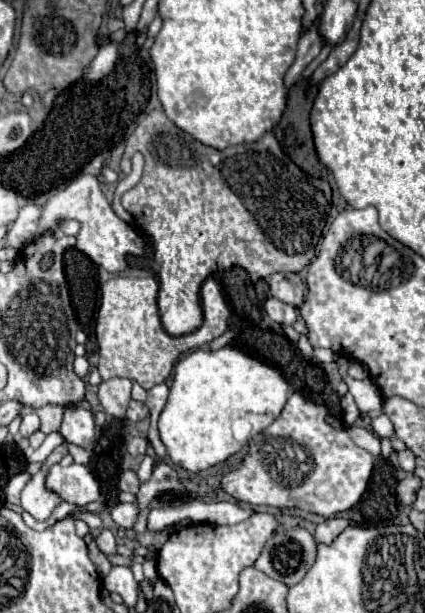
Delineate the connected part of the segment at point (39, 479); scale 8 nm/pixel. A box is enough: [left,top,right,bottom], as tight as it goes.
[21,444,67,520]

